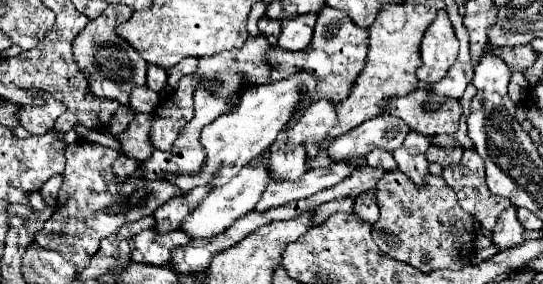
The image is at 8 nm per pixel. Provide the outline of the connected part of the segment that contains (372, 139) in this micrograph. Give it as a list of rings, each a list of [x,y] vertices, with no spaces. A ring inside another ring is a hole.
[[[378,115],[354,127],[350,133],[334,137],[326,151],[328,157],[334,161],[344,161],[346,157],[366,159],[366,155],[374,149],[384,149],[388,153],[394,153],[398,145],[402,145],[408,131],[410,129],[404,121],[398,121],[390,115]]]

